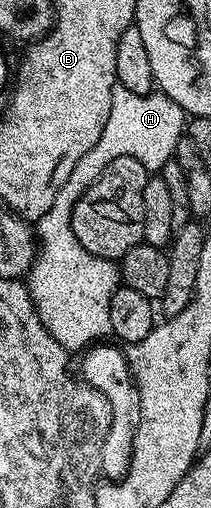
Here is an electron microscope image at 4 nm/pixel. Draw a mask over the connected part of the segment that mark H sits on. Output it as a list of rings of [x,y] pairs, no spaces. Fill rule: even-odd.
[[[120,85],[114,86],[111,93],[111,113],[107,117],[107,125],[103,125],[103,134],[99,137],[99,141],[95,141],[95,145],[91,145],[91,149],[87,149],[83,157],[79,157],[79,165],[71,169],[71,177],[67,177],[59,193],[55,193],[55,205],[51,205],[51,209],[47,209],[47,213],[43,213],[43,217],[36,220],[35,238],[39,246],[37,257],[33,260],[33,268],[29,270],[27,276],[27,286],[43,325],[51,333],[51,337],[55,337],[55,341],[59,341],[59,345],[63,345],[66,351],[80,352],[94,341],[100,340],[102,338],[100,335],[110,334],[111,297],[119,286],[118,264],[111,259],[95,257],[87,253],[83,245],[79,245],[79,237],[75,237],[71,229],[71,213],[74,205],[79,201],[79,197],[83,197],[86,189],[101,176],[103,169],[107,169],[107,165],[115,161],[115,157],[135,157],[144,167],[160,168],[176,156],[177,146],[186,131],[187,113],[171,97],[160,93],[140,95],[131,93],[131,89],[123,89]]]

